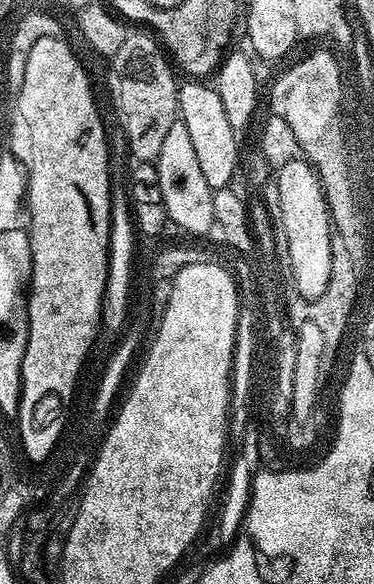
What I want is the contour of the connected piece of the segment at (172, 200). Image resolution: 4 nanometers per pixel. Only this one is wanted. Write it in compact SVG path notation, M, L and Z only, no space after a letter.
M176 118L165 142L161 145L157 159L158 183L157 191L163 195L162 211L166 219L171 219L184 233L199 229L205 231L206 226L215 225L213 212L213 190L209 182L205 182L205 174L201 174L201 165L197 163L197 150L193 150L193 141L189 139L188 121Z

